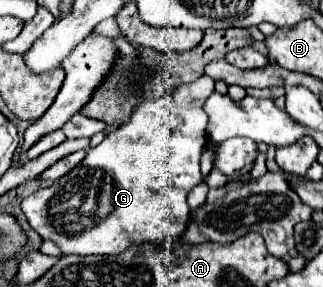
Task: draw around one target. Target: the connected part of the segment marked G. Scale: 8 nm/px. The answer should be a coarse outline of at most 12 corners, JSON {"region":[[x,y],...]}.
{"region":[[199,77],[21,201],[63,255],[171,249],[207,145]]}

